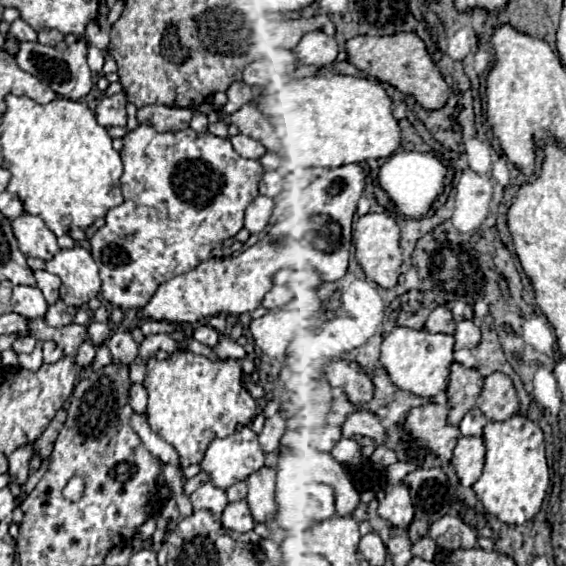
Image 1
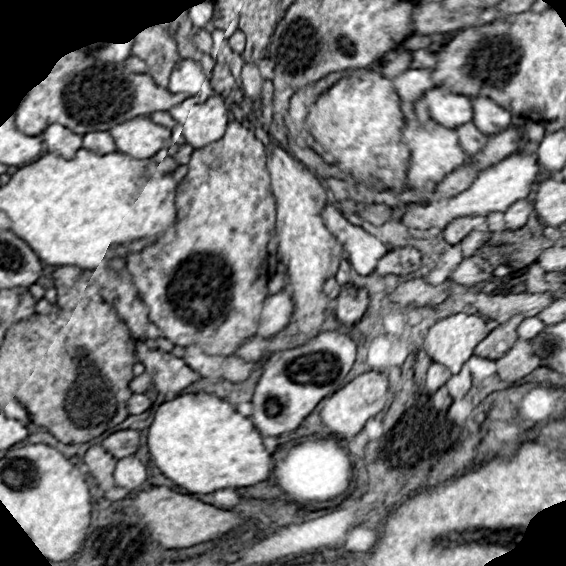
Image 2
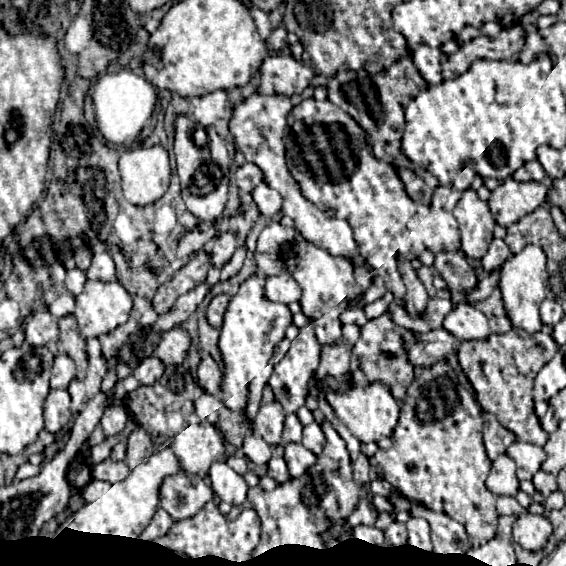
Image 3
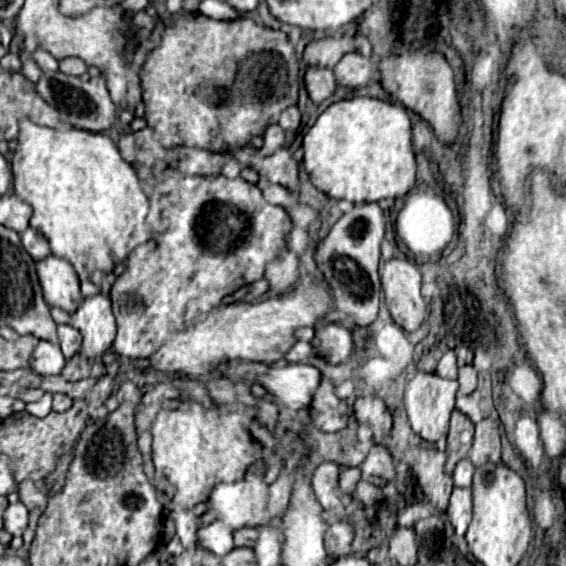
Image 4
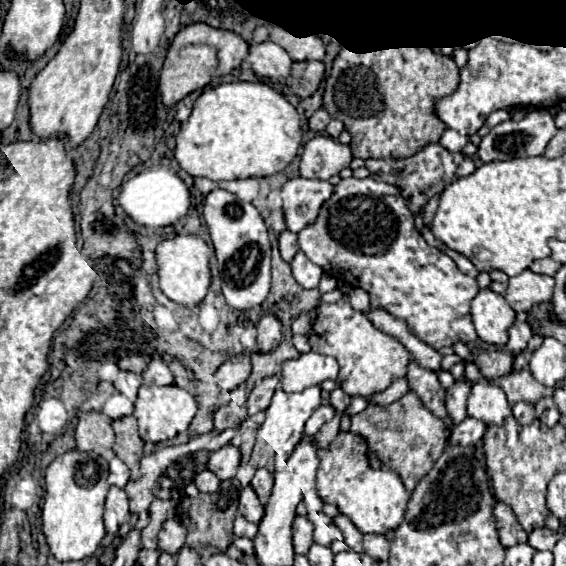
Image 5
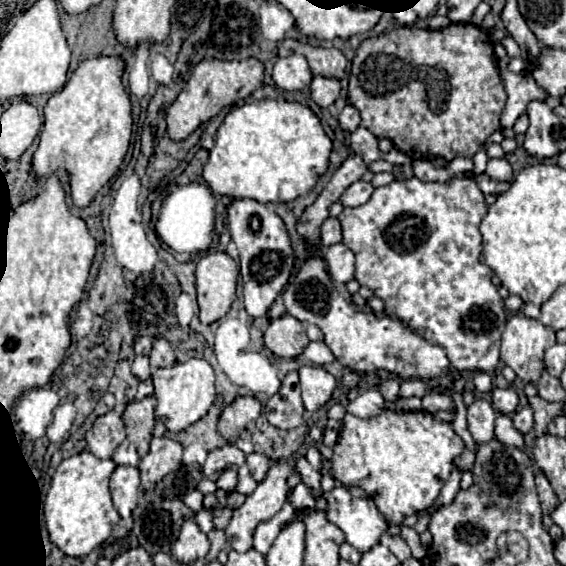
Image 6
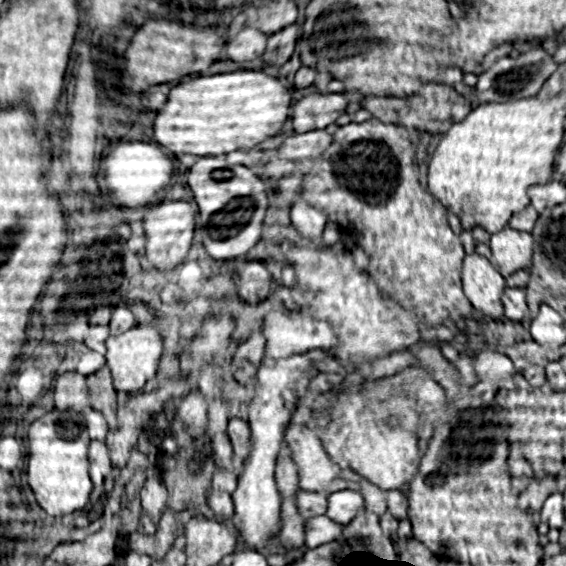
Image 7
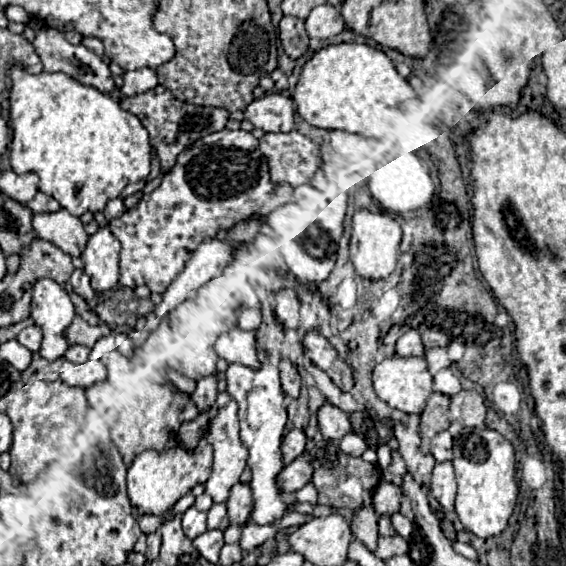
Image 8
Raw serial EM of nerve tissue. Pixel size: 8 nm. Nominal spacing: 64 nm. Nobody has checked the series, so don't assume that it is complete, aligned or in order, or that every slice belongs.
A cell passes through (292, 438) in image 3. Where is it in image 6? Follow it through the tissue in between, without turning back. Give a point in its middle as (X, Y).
(351, 555)

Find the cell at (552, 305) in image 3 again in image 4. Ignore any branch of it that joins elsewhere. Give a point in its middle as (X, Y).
(34, 395)

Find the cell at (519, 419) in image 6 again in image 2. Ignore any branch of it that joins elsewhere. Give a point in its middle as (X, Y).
(266, 68)

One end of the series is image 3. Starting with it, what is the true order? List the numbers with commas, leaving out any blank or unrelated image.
3, 8, 5, 7, 2, 4, 1, 6

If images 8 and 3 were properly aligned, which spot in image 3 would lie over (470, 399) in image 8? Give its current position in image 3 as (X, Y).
(38, 319)

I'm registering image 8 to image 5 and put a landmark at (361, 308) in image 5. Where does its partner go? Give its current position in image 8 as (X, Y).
(226, 251)

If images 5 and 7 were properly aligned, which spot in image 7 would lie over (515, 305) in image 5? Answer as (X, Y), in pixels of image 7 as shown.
(500, 269)

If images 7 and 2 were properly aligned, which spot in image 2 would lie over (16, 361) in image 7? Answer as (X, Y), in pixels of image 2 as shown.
(526, 436)

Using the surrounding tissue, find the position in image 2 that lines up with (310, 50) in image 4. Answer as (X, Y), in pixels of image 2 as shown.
(92, 452)

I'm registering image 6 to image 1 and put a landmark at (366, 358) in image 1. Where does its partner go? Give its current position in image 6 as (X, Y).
(226, 389)

